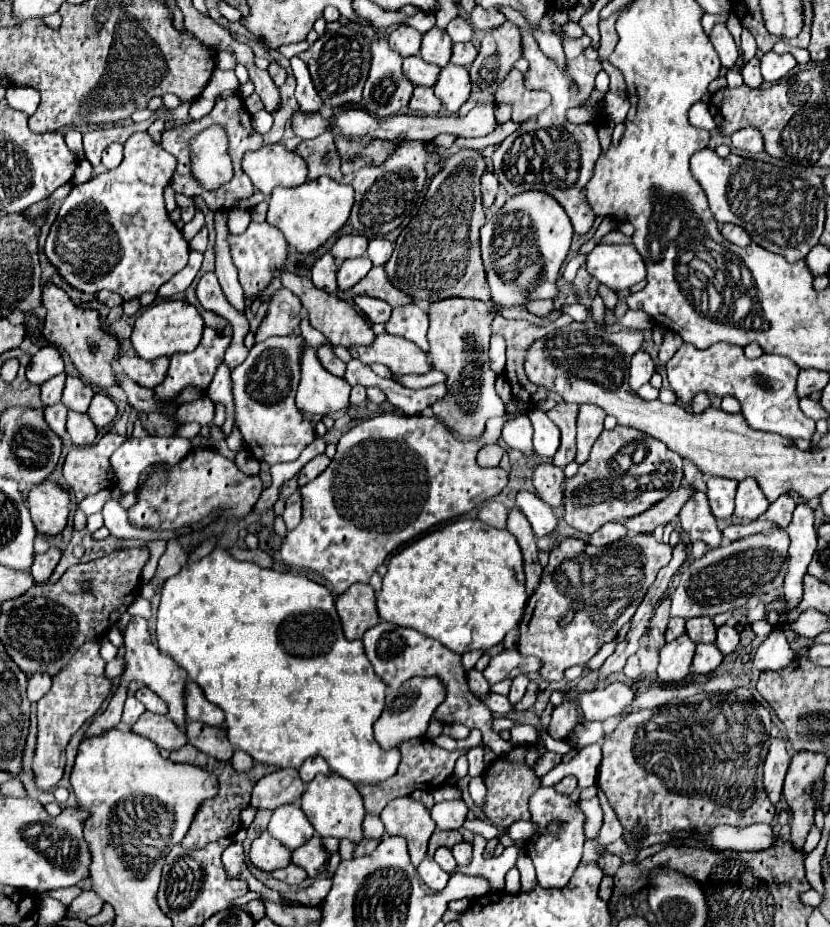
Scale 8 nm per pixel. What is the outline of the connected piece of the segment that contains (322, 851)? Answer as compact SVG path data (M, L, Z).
M313 835L305 845L297 847L293 851L293 863L303 867L311 879L321 875L327 861L329 861L327 849L323 847L323 841L321 841L319 835Z

